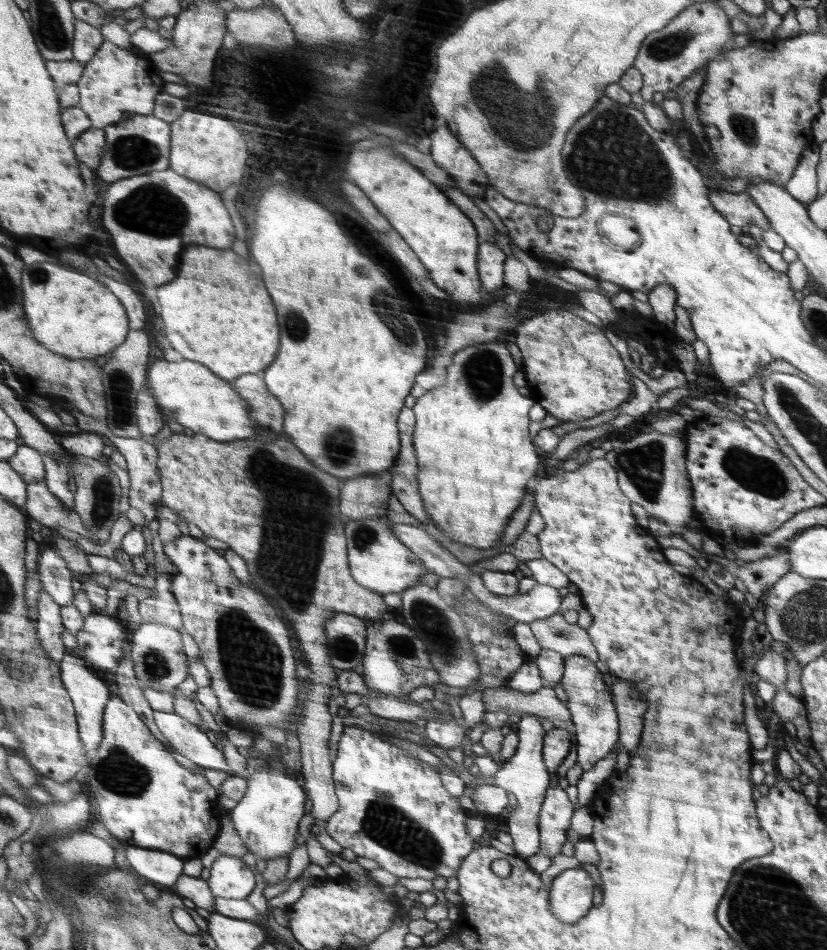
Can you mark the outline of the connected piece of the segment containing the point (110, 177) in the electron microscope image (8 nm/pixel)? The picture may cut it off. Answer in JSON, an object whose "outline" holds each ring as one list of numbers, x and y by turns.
{"outline":[[137,115,106,128,108,141,99,174,108,182,118,182,171,168,173,126,156,115]]}

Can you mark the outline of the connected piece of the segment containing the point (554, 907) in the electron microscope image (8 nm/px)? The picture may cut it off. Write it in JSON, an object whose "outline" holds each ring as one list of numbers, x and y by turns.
{"outline":[[581,868,560,873,549,889,549,909,563,923,574,924,592,908,594,882]]}

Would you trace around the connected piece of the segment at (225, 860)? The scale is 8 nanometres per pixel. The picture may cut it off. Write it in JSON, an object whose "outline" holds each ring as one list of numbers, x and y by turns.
{"outline":[[220,856,211,867,208,882,217,898,246,899,254,890,256,878,240,858]]}

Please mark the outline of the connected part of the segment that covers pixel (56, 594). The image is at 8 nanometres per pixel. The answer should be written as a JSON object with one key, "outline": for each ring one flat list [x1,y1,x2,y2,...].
{"outline":[[49,545,48,549,39,555,38,564,42,588,63,608,75,604,78,591,72,586,75,580,74,571,56,546]]}

